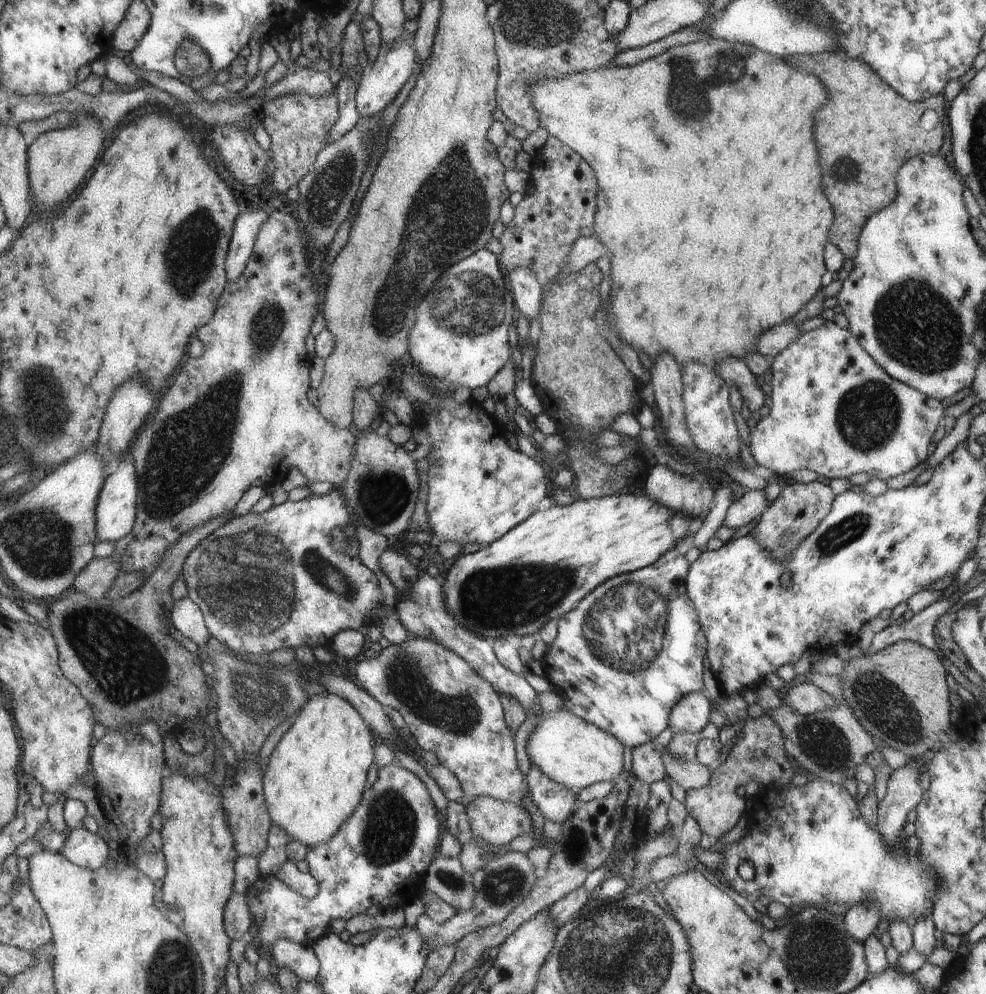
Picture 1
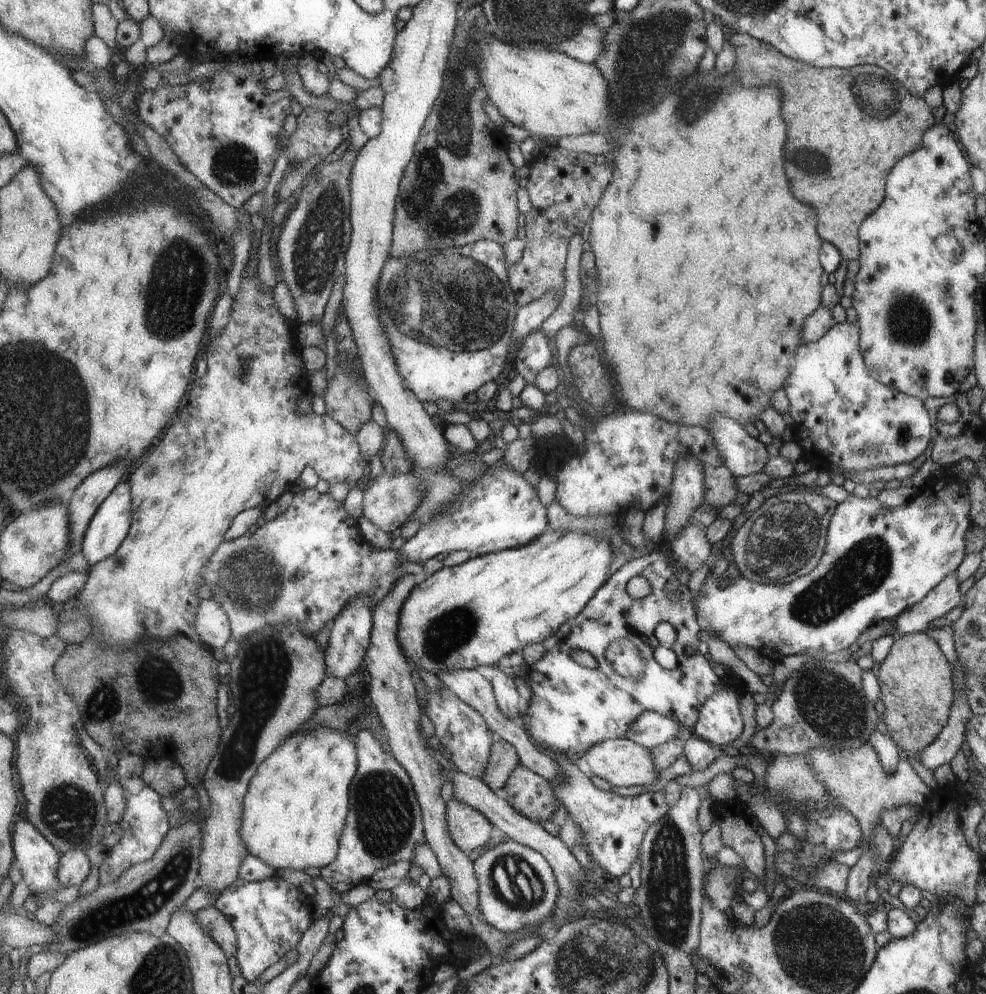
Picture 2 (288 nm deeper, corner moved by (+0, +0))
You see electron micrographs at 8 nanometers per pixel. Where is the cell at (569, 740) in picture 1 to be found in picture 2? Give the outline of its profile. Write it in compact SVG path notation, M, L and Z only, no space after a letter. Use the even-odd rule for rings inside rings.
M603 740L595 746L591 746L585 754L583 754L589 770L593 776L599 776L603 780L607 780L613 788L621 788L621 786L633 786L633 784L639 784L639 786L647 786L651 782L657 782L657 774L655 772L655 762L651 758L651 752L643 746L639 746L637 742L633 740Z

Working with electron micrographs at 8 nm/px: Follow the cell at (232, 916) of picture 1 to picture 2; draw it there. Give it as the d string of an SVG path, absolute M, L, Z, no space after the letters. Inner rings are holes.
M217 906L205 908L199 912L199 920L203 928L221 944L221 948L227 952L227 956L237 956L239 952L239 932L235 930L235 924L227 918L225 912L221 912Z

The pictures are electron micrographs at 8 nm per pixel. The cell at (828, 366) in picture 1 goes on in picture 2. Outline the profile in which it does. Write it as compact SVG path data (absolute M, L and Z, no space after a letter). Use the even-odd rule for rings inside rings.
M839 324L825 332L817 342L803 344L791 358L793 366L783 380L785 394L789 398L789 416L793 420L793 442L801 448L801 458L813 468L835 468L839 472L865 472L877 466L897 466L913 462L929 444L933 426L929 426L929 412L923 400L897 392L891 386L875 380L863 360L859 348L859 326Z

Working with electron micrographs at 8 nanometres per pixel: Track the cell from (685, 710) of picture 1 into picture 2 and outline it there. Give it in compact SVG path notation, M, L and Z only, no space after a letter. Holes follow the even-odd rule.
M643 712L627 730L625 738L637 742L639 746L653 750L661 744L667 744L677 738L687 738L691 732L681 722L663 716L659 712Z

